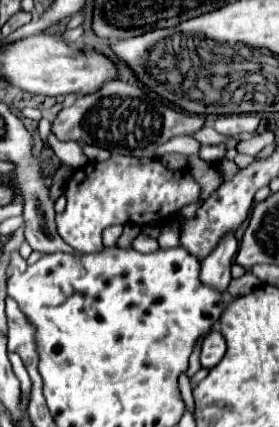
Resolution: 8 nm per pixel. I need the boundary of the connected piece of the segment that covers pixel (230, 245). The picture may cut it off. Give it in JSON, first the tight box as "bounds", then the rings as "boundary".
{"bounds":[201,233,237,291],"boundary":[[[227,233],[221,243],[201,261],[201,281],[213,289],[225,291],[231,281],[231,263],[237,253],[235,233]]]}

